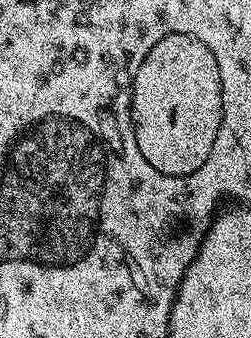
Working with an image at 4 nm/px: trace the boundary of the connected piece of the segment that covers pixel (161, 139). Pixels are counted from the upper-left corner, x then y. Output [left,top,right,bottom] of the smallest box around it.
[130,34,224,178]

